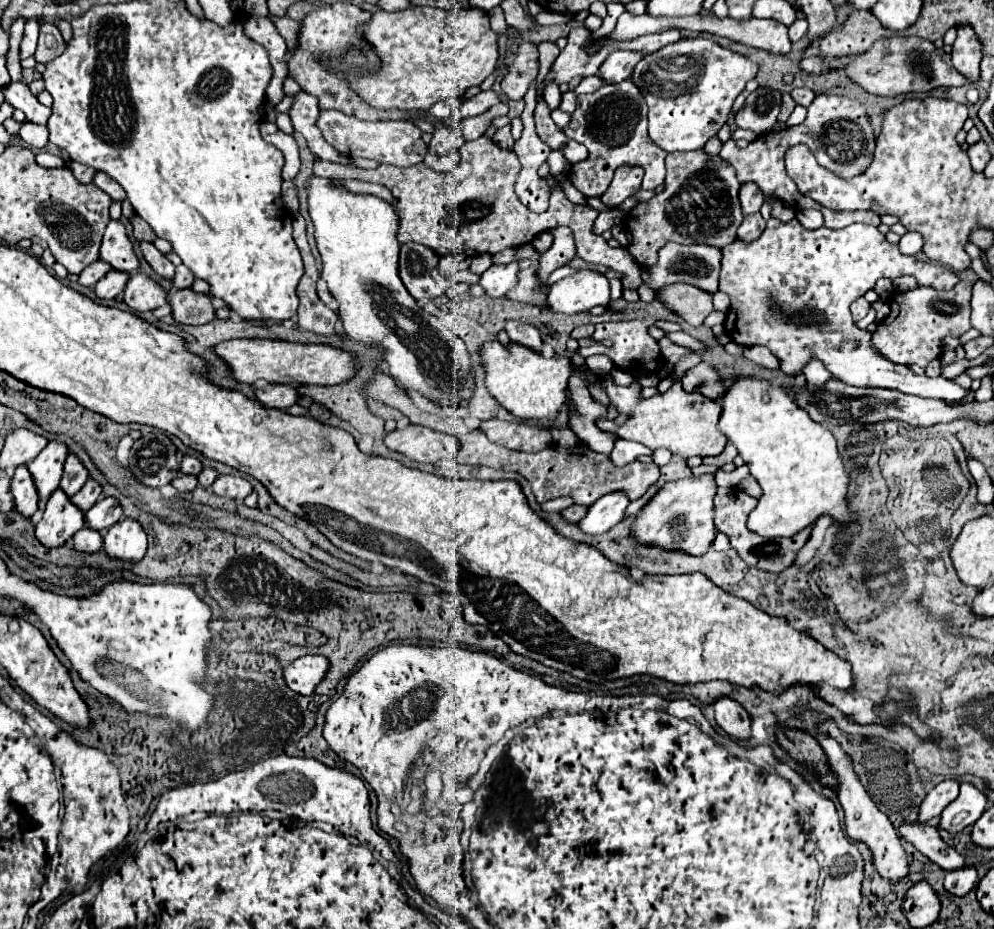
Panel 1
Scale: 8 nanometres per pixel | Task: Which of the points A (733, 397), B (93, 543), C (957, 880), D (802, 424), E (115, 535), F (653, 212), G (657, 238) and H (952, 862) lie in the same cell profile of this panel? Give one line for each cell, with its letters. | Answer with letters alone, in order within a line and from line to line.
A D
B
C
E
F G
H

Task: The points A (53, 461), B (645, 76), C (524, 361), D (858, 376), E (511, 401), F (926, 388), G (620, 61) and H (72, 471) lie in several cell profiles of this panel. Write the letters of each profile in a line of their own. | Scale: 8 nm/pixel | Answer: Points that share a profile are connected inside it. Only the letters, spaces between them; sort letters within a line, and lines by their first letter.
A
B
C E
D F
G
H

